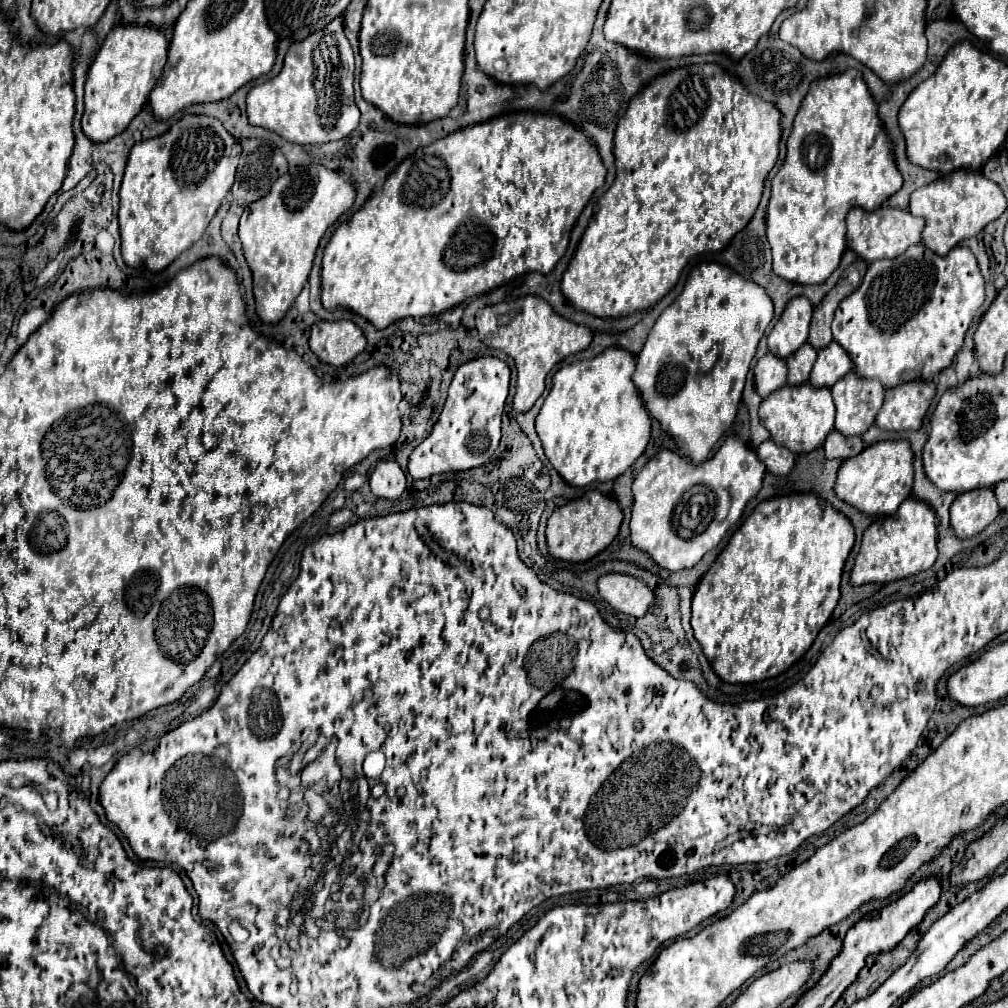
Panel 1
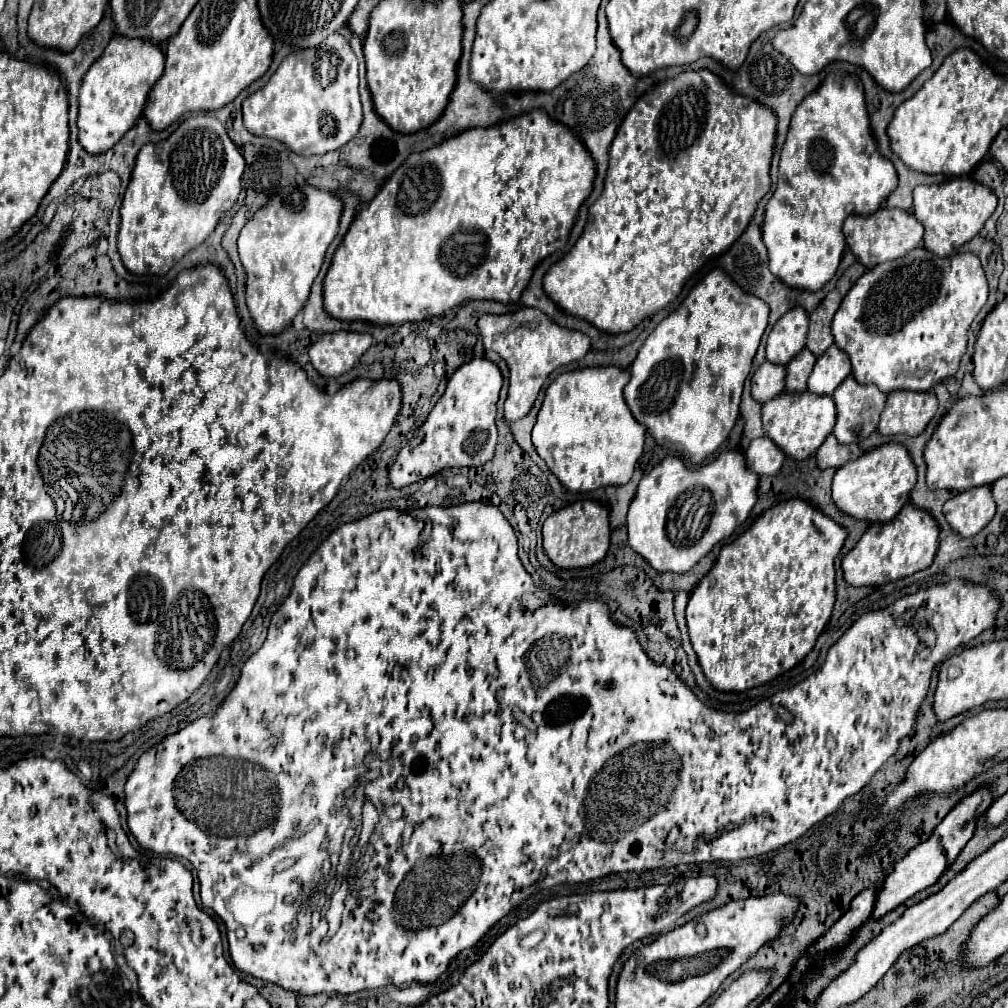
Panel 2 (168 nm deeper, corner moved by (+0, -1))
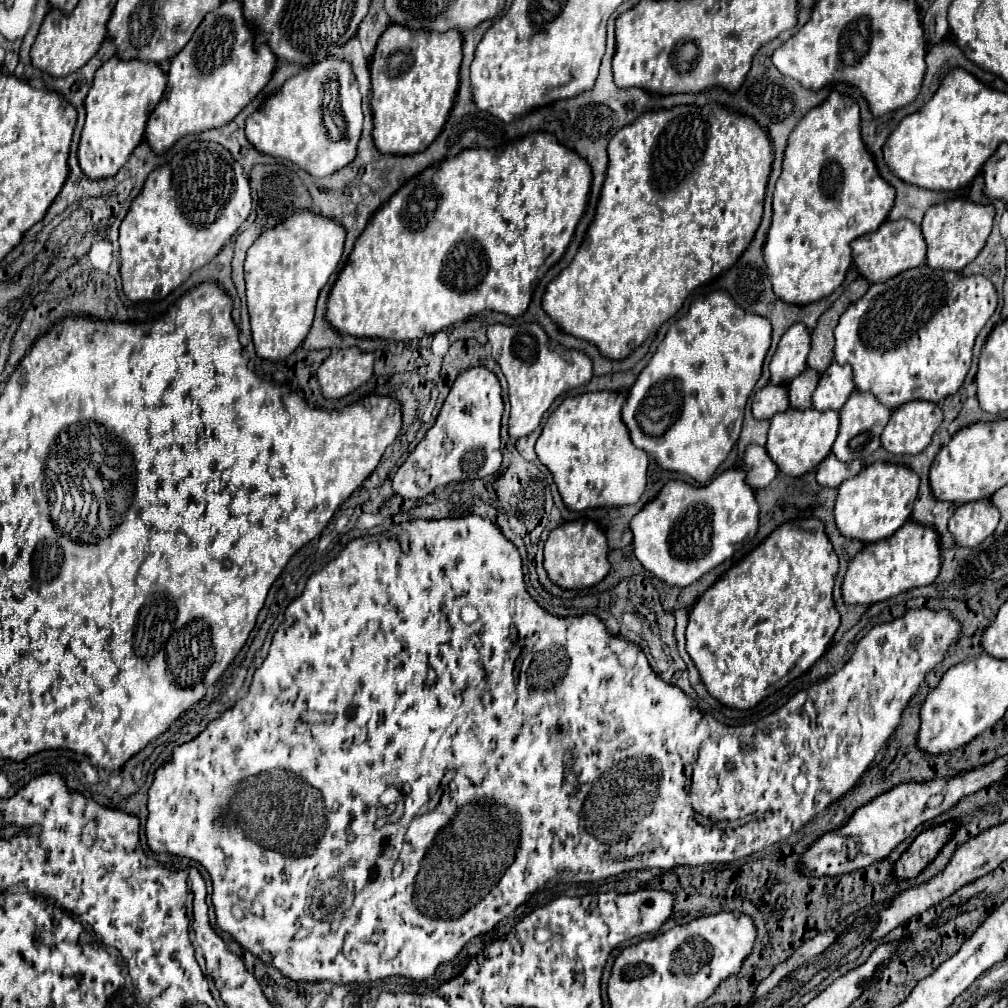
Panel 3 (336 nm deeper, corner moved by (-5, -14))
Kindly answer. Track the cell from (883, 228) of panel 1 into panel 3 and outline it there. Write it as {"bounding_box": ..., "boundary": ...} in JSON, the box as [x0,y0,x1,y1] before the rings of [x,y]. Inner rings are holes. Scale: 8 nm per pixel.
{"bounding_box":[852,220,926,282],"boundary":[[[886,220],[878,230],[852,242],[852,258],[858,272],[868,282],[886,282],[888,278],[920,266],[926,260],[926,240],[912,220]]]}

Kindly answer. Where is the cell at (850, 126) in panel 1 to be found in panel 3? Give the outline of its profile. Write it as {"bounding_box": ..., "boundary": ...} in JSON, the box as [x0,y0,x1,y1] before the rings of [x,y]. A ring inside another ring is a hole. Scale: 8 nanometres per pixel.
{"bounding_box":[764,92,894,304],"boundary":[[[832,92],[828,96],[826,102],[822,102],[820,106],[812,108],[808,114],[802,116],[802,120],[796,124],[796,128],[792,130],[790,138],[788,138],[788,146],[784,150],[784,162],[782,162],[782,174],[776,182],[776,190],[774,190],[774,216],[772,216],[772,226],[768,230],[768,238],[766,238],[766,246],[764,246],[764,264],[768,270],[768,278],[772,282],[772,290],[774,294],[788,302],[788,304],[810,304],[810,302],[818,302],[820,298],[832,294],[842,282],[844,276],[852,264],[852,252],[850,252],[850,242],[858,236],[864,236],[872,230],[876,230],[886,218],[888,212],[892,208],[892,200],[894,200],[894,188],[878,174],[876,164],[870,156],[870,152],[866,150],[864,142],[860,140],[860,114],[858,114],[858,104],[852,102],[850,98],[840,96],[838,92]]]}

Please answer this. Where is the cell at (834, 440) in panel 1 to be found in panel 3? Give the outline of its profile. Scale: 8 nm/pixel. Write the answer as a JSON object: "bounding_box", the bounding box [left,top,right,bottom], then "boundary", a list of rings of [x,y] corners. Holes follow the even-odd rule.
{"bounding_box":[816,456,850,488],"boundary":[[[828,456],[816,470],[818,474],[818,482],[822,486],[830,486],[830,488],[838,488],[846,478],[850,478],[848,474],[848,466],[840,460],[836,460],[836,456]]]}

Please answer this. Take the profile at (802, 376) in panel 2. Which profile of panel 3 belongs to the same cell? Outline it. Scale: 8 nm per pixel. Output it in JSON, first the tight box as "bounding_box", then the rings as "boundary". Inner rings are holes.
{"bounding_box":[788,368,820,410],"boundary":[[[806,368],[798,378],[794,378],[788,386],[790,406],[796,410],[812,408],[812,394],[818,386],[818,380],[820,380],[820,374],[812,368]]]}

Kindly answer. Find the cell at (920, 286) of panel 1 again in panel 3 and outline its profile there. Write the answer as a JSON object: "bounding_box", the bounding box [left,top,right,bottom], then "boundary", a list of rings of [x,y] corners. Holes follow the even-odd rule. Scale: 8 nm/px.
{"bounding_box":[834,266,996,410],"boundary":[[[928,266],[912,268],[886,282],[870,284],[868,292],[840,316],[834,330],[834,358],[838,364],[852,366],[858,392],[872,392],[876,400],[890,410],[918,398],[940,402],[942,398],[956,394],[962,386],[970,370],[974,340],[994,314],[996,304],[996,288],[984,276],[962,276],[958,272],[932,270]]]}

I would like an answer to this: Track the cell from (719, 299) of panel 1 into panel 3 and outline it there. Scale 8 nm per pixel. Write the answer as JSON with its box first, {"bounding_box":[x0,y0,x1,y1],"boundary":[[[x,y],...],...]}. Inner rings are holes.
{"bounding_box":[622,290,772,484],"boundary":[[[724,290],[696,298],[688,314],[670,324],[666,338],[660,342],[656,354],[630,388],[628,400],[622,408],[622,420],[634,446],[648,452],[648,456],[654,458],[656,464],[664,470],[688,474],[700,484],[708,482],[740,436],[744,408],[762,374],[762,364],[768,354],[770,340],[772,326],[768,320],[736,308]]]}

